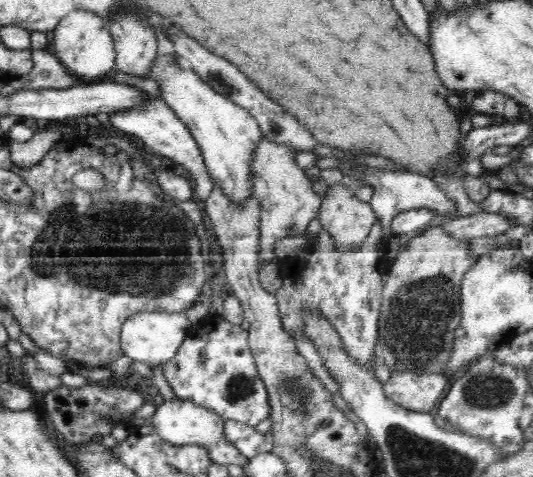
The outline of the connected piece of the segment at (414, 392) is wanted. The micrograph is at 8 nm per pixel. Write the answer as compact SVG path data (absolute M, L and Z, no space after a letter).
M391 372L384 384L384 393L400 408L435 412L449 381L444 373Z

